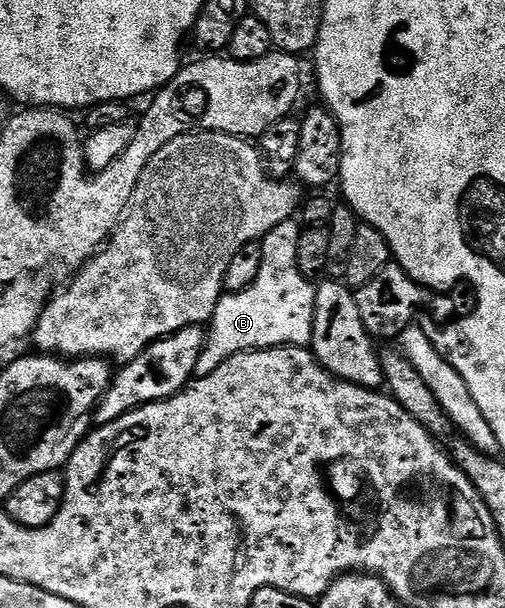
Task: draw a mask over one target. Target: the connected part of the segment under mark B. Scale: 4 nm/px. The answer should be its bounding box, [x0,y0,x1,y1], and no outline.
[198,218,317,377]

